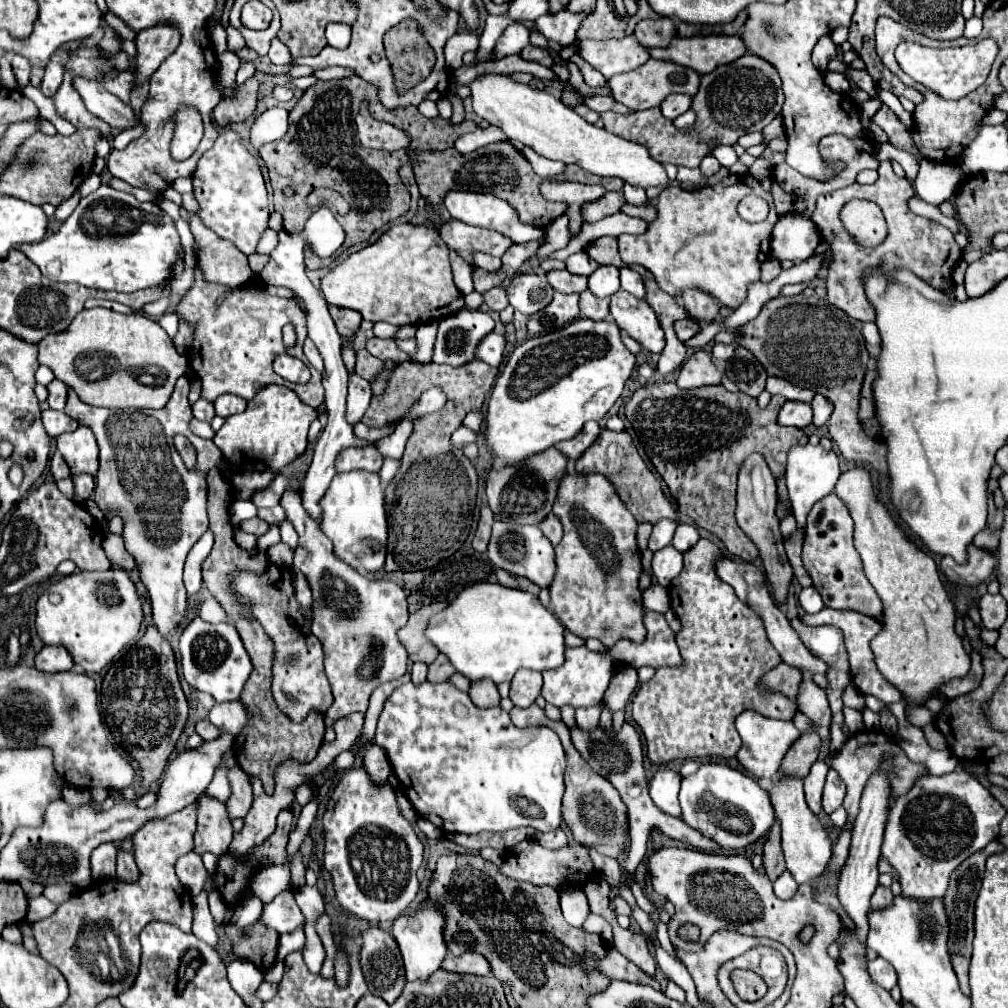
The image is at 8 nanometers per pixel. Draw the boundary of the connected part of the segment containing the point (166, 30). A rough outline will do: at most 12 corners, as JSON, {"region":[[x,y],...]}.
{"region":[[157,24],[137,34],[137,84],[169,54],[181,32]]}

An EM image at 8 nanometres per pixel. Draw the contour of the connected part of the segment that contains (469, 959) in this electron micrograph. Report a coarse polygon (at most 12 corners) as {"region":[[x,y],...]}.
{"region":[[473,950],[447,956],[441,968],[457,974],[491,974],[489,962]]}

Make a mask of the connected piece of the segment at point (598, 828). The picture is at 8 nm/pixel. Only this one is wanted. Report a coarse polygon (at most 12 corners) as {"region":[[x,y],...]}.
{"region":[[537,704],[515,726],[551,726],[567,754],[561,808],[577,844],[607,858],[625,850],[627,806]]}

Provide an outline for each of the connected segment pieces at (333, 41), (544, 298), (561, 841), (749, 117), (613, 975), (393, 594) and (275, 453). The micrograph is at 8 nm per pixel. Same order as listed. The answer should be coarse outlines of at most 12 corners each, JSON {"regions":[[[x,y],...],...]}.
{"regions":[[[341,22],[327,26],[331,46],[343,48],[351,40],[351,28]],[[543,276],[511,280],[507,298],[531,316],[551,302],[555,290]],[[561,829],[537,832],[535,840],[554,850],[567,846],[567,836]],[[755,54],[717,66],[675,128],[659,108],[601,114],[657,162],[699,168],[715,146],[763,130],[783,106]],[[615,948],[603,960],[589,958],[587,968],[603,970],[611,980],[649,984],[659,982],[623,958]],[[295,492],[293,566],[313,590],[311,632],[333,704],[325,726],[365,714],[407,672],[405,592],[367,580]],[[267,386],[213,442],[275,472],[307,448],[317,412]]]}

